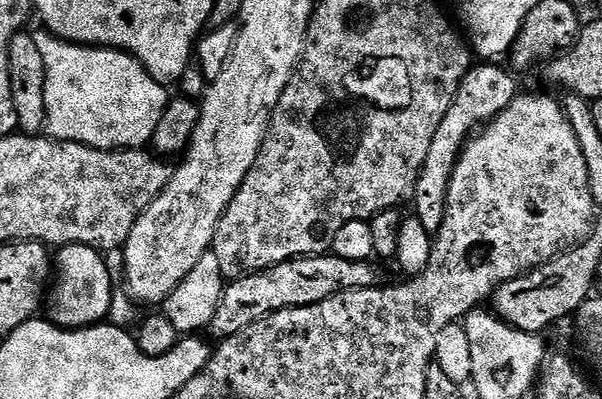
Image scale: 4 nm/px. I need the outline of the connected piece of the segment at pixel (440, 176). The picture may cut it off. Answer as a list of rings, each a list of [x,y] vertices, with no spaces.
[[[475,64],[461,80],[457,96],[453,104],[449,104],[449,112],[445,112],[445,120],[441,120],[437,133],[433,136],[429,156],[425,156],[425,164],[417,176],[415,185],[413,216],[419,221],[421,228],[425,228],[427,234],[435,235],[441,228],[441,220],[445,220],[445,200],[449,180],[467,143],[471,141],[476,131],[492,122],[501,112],[505,112],[505,108],[509,108],[509,104],[517,96],[514,77],[516,78],[516,75],[510,69],[502,70],[499,64]]]

